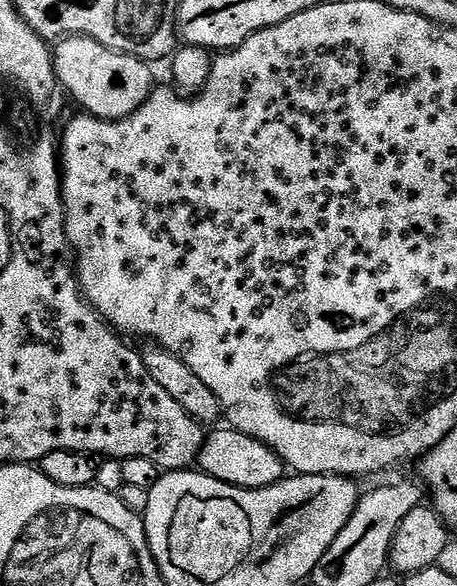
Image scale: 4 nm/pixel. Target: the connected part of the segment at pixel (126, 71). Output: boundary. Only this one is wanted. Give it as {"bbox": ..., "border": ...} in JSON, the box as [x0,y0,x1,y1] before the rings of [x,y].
{"bbox":[53,35,153,119],"border":[[[68,35],[53,47],[55,77],[60,88],[80,103],[82,110],[99,119],[124,119],[148,99],[153,90],[146,62],[124,51],[114,51],[84,35]]]}

